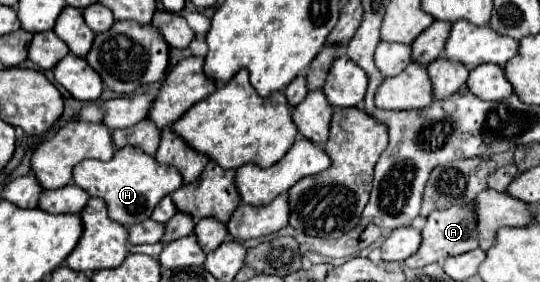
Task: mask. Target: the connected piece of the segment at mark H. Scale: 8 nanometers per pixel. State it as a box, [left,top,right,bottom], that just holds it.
[72,146,180,226]

